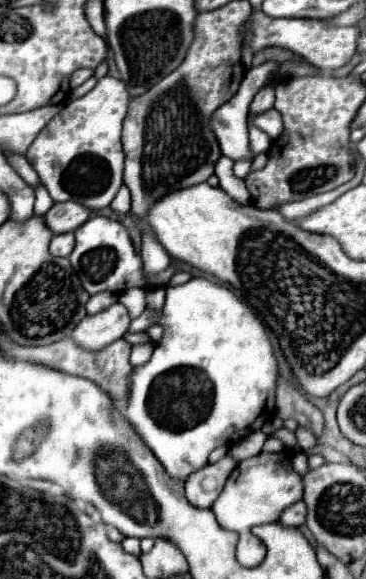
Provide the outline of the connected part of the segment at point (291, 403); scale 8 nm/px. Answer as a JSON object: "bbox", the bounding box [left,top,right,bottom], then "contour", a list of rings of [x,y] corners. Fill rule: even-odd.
{"bbox":[276,374,322,436],"contour":[[[282,374],[276,380],[276,408],[282,420],[294,418],[300,426],[314,430],[316,436],[322,434],[322,412],[312,402],[308,402],[304,394],[298,392],[298,388],[294,388]]]}

